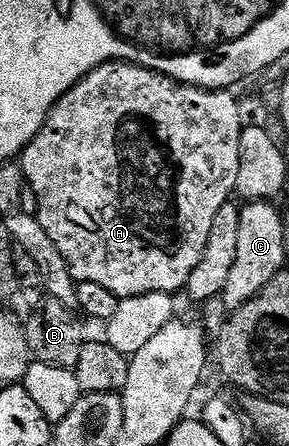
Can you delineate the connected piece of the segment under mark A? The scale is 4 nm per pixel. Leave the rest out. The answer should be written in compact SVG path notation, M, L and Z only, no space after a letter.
M106 62L104 66L98 66L85 75L76 86L61 96L61 100L57 100L41 132L37 132L34 140L23 150L21 165L30 193L35 193L35 198L39 201L37 217L41 228L45 228L49 240L57 244L57 252L61 252L66 260L76 283L101 284L101 288L109 288L109 292L121 300L153 292L174 295L175 290L182 291L186 287L189 276L193 276L193 268L201 264L201 256L205 252L205 244L209 244L209 232L213 229L217 211L232 201L236 193L245 119L239 111L239 102L233 95L231 90L202 90L200 86L185 86L169 76L144 66L135 66L131 62Z

